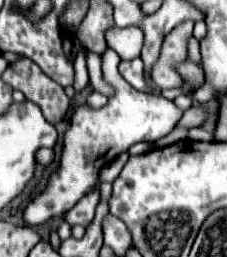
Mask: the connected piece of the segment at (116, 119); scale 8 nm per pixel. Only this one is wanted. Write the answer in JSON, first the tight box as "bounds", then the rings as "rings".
{"bounds":[22,49,182,227],"rings":[[[106,49],[106,53],[102,55],[102,77],[114,89],[114,93],[108,97],[108,103],[102,109],[78,107],[74,111],[72,125],[62,137],[62,153],[58,169],[52,173],[46,189],[38,193],[22,213],[26,225],[34,227],[70,211],[82,197],[86,197],[96,187],[98,171],[106,163],[110,163],[110,159],[114,159],[122,151],[128,151],[134,143],[140,141],[150,143],[168,135],[180,121],[182,111],[178,111],[178,107],[174,107],[172,101],[164,99],[162,95],[150,95],[134,89],[118,73],[118,63],[120,63],[118,53]]]}

